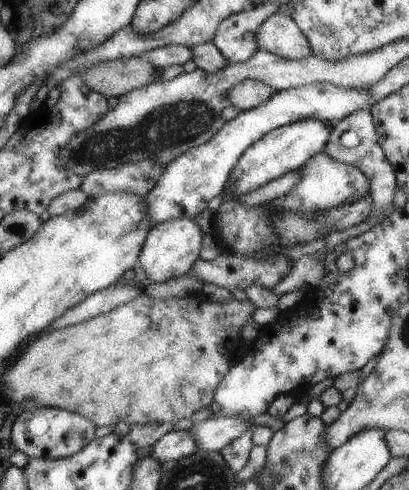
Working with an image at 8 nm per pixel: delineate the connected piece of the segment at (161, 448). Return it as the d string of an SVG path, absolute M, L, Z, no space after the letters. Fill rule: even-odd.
M170 430L151 446L149 457L154 457L161 464L167 460L178 460L196 450L196 441L188 431Z

